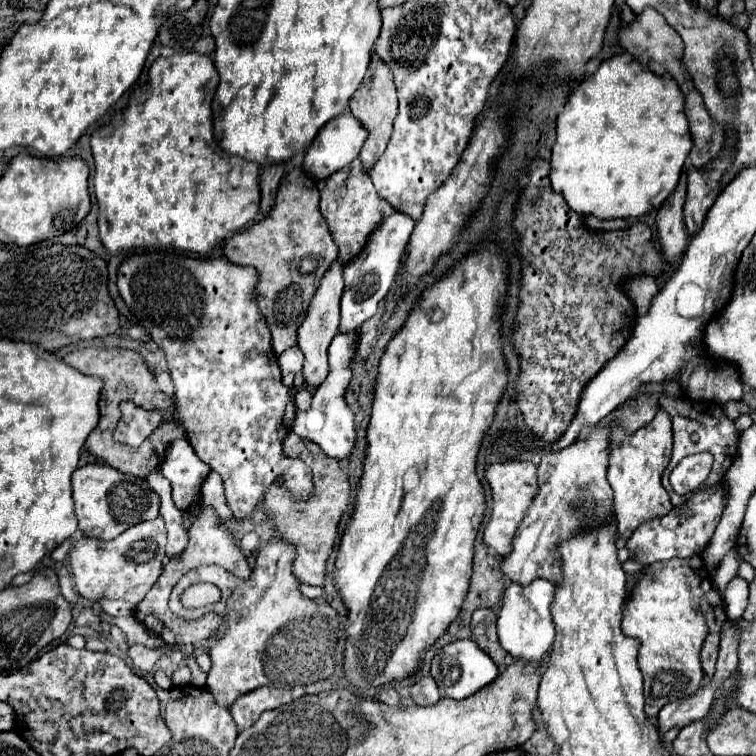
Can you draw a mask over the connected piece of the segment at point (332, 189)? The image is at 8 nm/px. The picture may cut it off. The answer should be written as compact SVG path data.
M353 160L349 168L343 168L341 172L325 180L319 208L321 208L323 218L327 220L333 242L339 248L339 258L345 264L363 250L369 232L373 232L381 224L381 220L385 220L389 214L395 212L389 206L389 202L383 202L383 198L377 194L371 178L363 172L363 166L359 160Z

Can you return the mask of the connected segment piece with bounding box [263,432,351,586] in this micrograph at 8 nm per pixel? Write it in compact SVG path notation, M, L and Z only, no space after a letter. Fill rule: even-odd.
M293 432L287 434L287 438L283 440L283 452L291 458L301 458L311 468L315 494L313 494L313 498L309 498L305 502L295 502L295 500L289 498L289 494L285 494L282 480L276 480L264 493L263 506L265 506L265 512L267 512L269 524L277 526L281 540L295 546L293 574L303 584L321 586L323 574L325 574L325 560L329 558L329 554L335 546L337 524L339 524L339 518L343 516L343 512L347 508L351 486L349 486L349 480L347 480L345 472L339 468L335 458L321 454L319 446L305 442L297 434L293 434ZM275 516L277 516L277 524L275 524Z

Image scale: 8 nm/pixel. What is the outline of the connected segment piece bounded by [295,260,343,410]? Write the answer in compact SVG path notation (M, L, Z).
M337 260L331 270L327 270L325 278L321 280L321 286L317 288L313 302L309 306L307 318L305 322L299 326L297 330L297 346L301 348L301 352L305 354L305 364L303 364L303 380L307 384L307 388L300 390L295 396L295 406L297 410L307 410L311 406L311 390L315 390L325 378L327 378L327 348L331 344L331 340L335 338L335 334L339 332L339 302L341 302L341 294L343 294L343 278L341 278L341 268L343 262Z

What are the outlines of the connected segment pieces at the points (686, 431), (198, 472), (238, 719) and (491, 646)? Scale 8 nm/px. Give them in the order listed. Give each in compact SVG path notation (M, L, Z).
M663 396L661 398L661 408L671 416L671 422L673 422L673 456L671 456L671 462L669 466L665 468L663 472L663 486L665 490L669 492L671 496L671 504L673 506L681 506L685 500L685 496L679 496L673 492L671 484L669 484L669 474L671 474L671 468L677 466L677 462L681 458L685 458L687 454L691 452L711 452L713 454L713 468L711 468L711 474L709 474L709 486L721 482L721 478L725 476L725 472L729 470L733 458L737 456L737 442L739 442L739 432L737 428L733 426L733 422L725 416L723 408L713 404L713 402L691 402L691 400L675 400L675 398L669 398L669 396Z
M179 438L167 448L161 470L171 482L173 500L181 510L187 510L199 502L201 482L211 472L209 466L197 458L187 438Z
M265 686L265 688L257 688L253 690L253 694L245 694L241 698L237 698L237 702L231 706L231 716L237 724L239 730L249 728L253 722L257 722L257 718L265 712L265 710L273 710L279 708L283 704L289 704L297 698L301 698L306 694L306 690L302 686L289 688L273 688L273 686Z
M479 608L471 616L471 632L473 632L473 638L479 644L479 648L485 650L493 658L495 664L501 664L505 660L507 652L501 648L495 634L491 632L491 630L497 630L495 622L497 622L497 614L493 608Z

